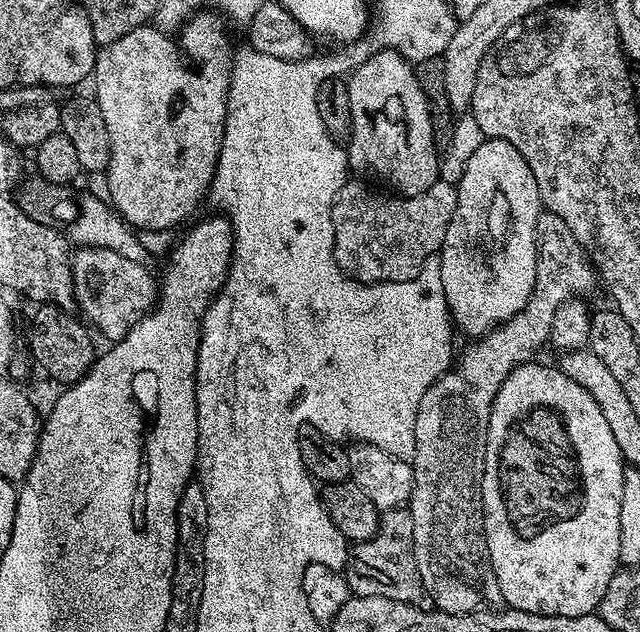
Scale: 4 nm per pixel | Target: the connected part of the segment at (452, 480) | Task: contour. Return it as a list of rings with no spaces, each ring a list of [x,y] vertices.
[[[544,210],[541,211],[538,222],[536,223],[536,281],[534,282],[534,290],[530,294],[530,302],[526,302],[524,309],[517,316],[512,316],[509,320],[504,321],[492,328],[491,331],[484,333],[472,344],[464,353],[455,357],[454,363],[447,372],[443,372],[435,382],[430,386],[430,390],[426,390],[426,394],[422,394],[422,402],[418,402],[418,410],[416,411],[416,421],[414,422],[414,442],[416,449],[410,457],[412,473],[414,474],[414,486],[412,487],[412,498],[410,501],[410,511],[414,518],[414,558],[418,562],[418,574],[424,583],[424,591],[429,601],[433,600],[435,607],[441,612],[449,612],[450,614],[462,614],[463,612],[474,612],[481,607],[480,604],[484,600],[484,587],[495,585],[496,575],[492,569],[490,562],[490,550],[486,542],[486,530],[484,529],[484,499],[482,498],[482,478],[484,477],[484,467],[486,466],[486,434],[488,433],[488,423],[490,422],[490,410],[494,406],[494,398],[498,394],[498,390],[502,386],[502,382],[506,382],[506,378],[512,373],[519,364],[529,363],[533,359],[532,356],[545,343],[549,343],[552,334],[552,323],[554,322],[554,314],[558,314],[558,306],[562,306],[567,300],[583,297],[583,292],[588,292],[592,287],[598,284],[598,273],[592,266],[592,261],[582,251],[576,239],[570,234],[570,230],[566,226],[566,222],[562,222],[562,218],[558,218],[558,214]]]

